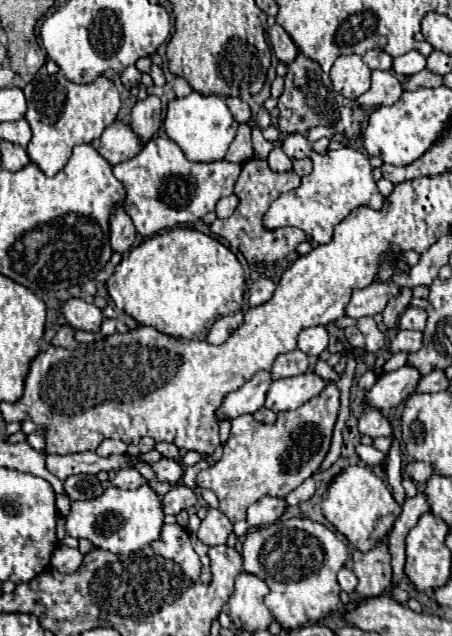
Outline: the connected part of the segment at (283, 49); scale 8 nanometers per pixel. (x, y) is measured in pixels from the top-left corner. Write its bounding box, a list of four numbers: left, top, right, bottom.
[267,25,297,65]

